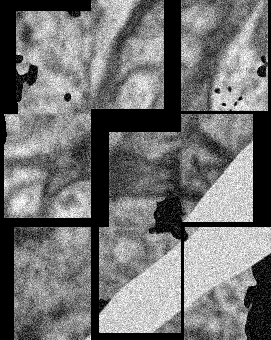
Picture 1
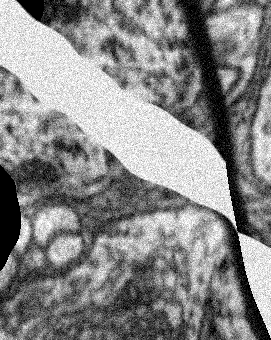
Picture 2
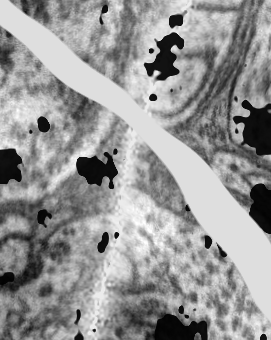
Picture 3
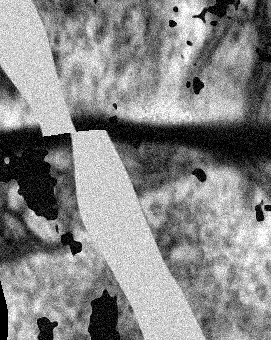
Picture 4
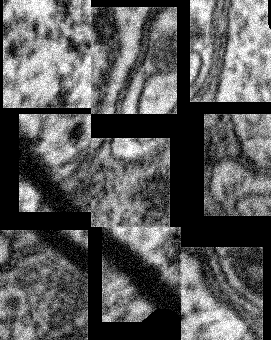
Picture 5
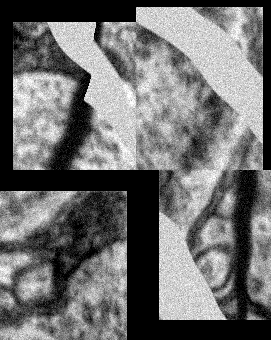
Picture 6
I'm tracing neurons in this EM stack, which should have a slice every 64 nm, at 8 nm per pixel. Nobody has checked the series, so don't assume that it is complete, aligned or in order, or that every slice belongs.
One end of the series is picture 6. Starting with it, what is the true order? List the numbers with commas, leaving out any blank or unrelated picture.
6, 1, 3, 4, 2, 5

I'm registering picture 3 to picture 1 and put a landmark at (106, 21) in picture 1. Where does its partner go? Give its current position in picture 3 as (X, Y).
(141, 33)

